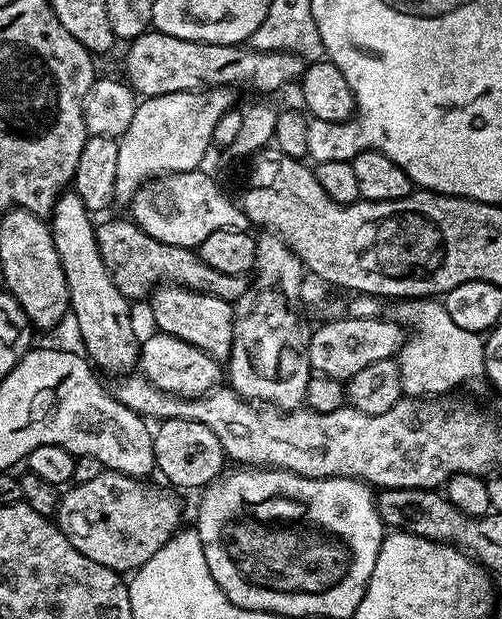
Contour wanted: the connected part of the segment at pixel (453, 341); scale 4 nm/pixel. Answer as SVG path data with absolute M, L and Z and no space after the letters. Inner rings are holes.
M402 298L392 312L393 319L409 329L406 344L398 353L398 369L402 379L402 390L410 398L442 398L453 388L469 382L473 376L481 377L486 367L486 345L483 337L472 330L464 330L464 326L456 326L448 314L445 303L438 298Z

